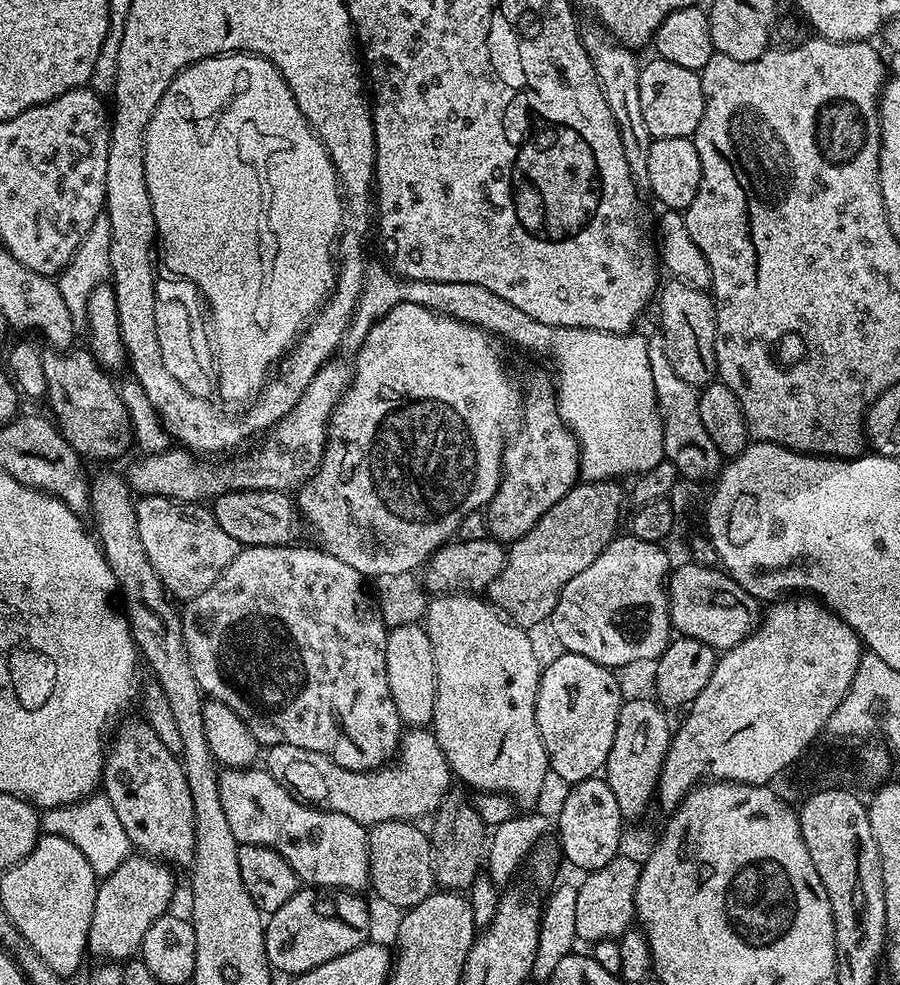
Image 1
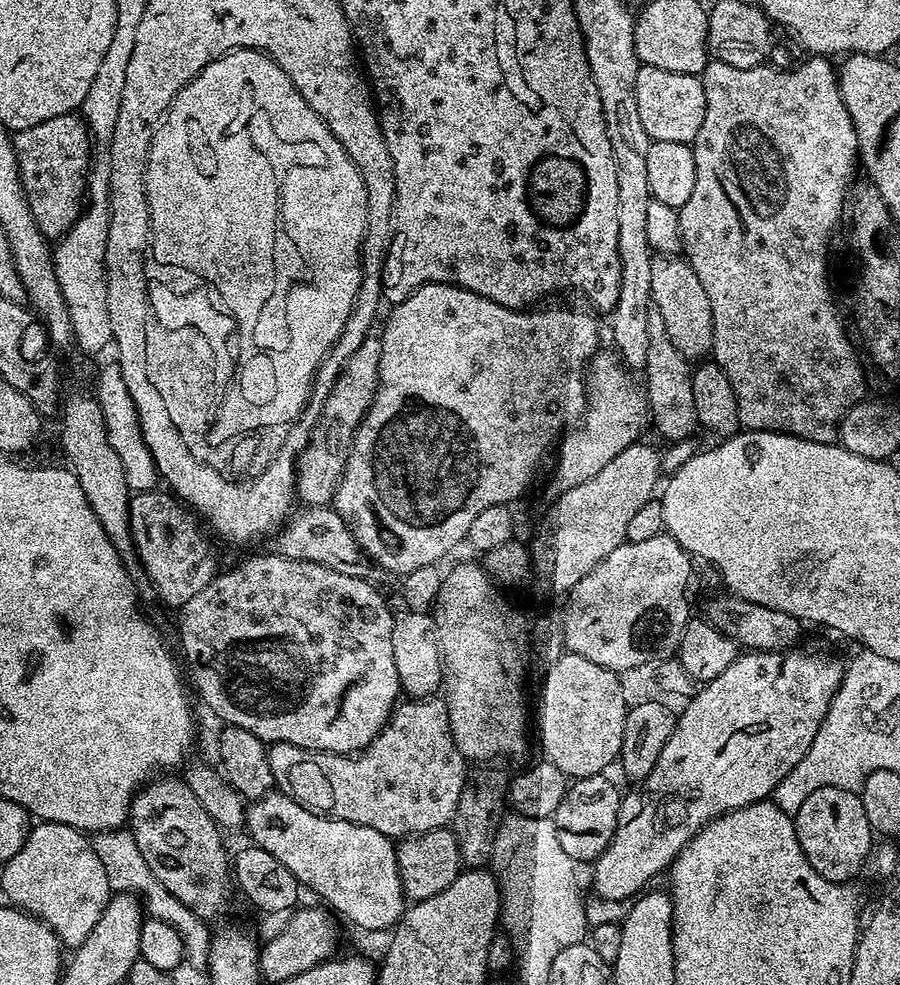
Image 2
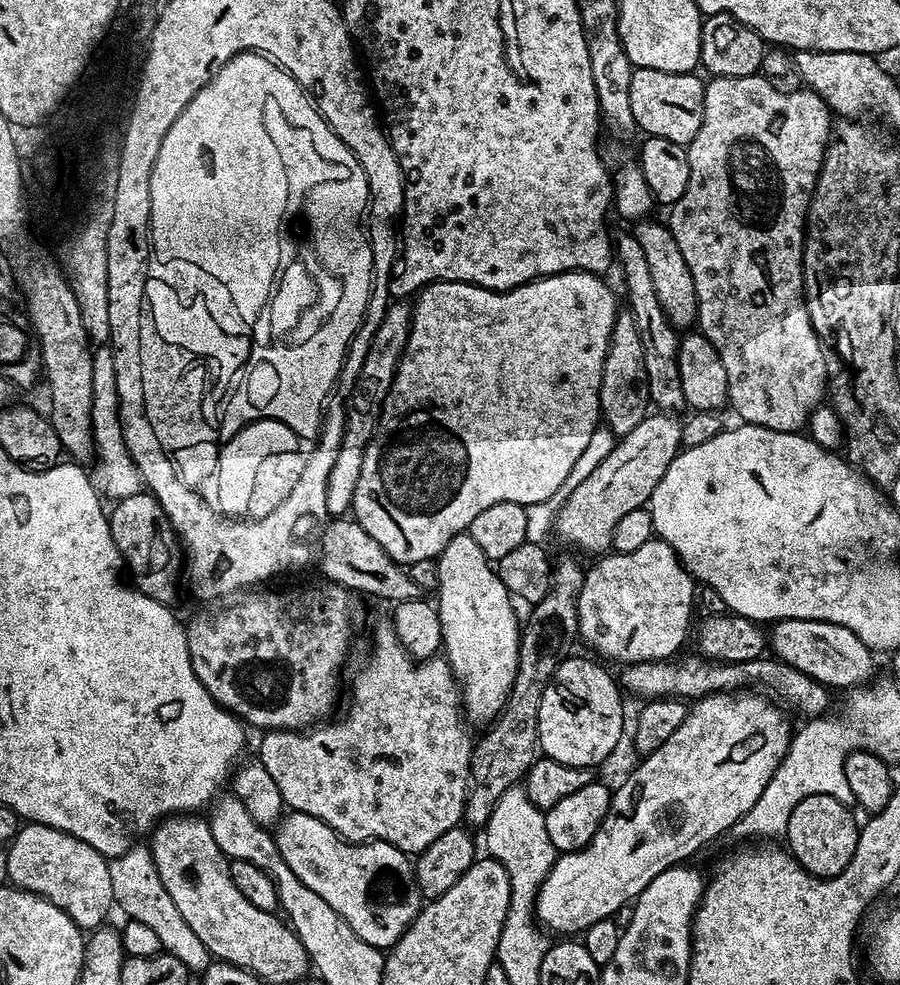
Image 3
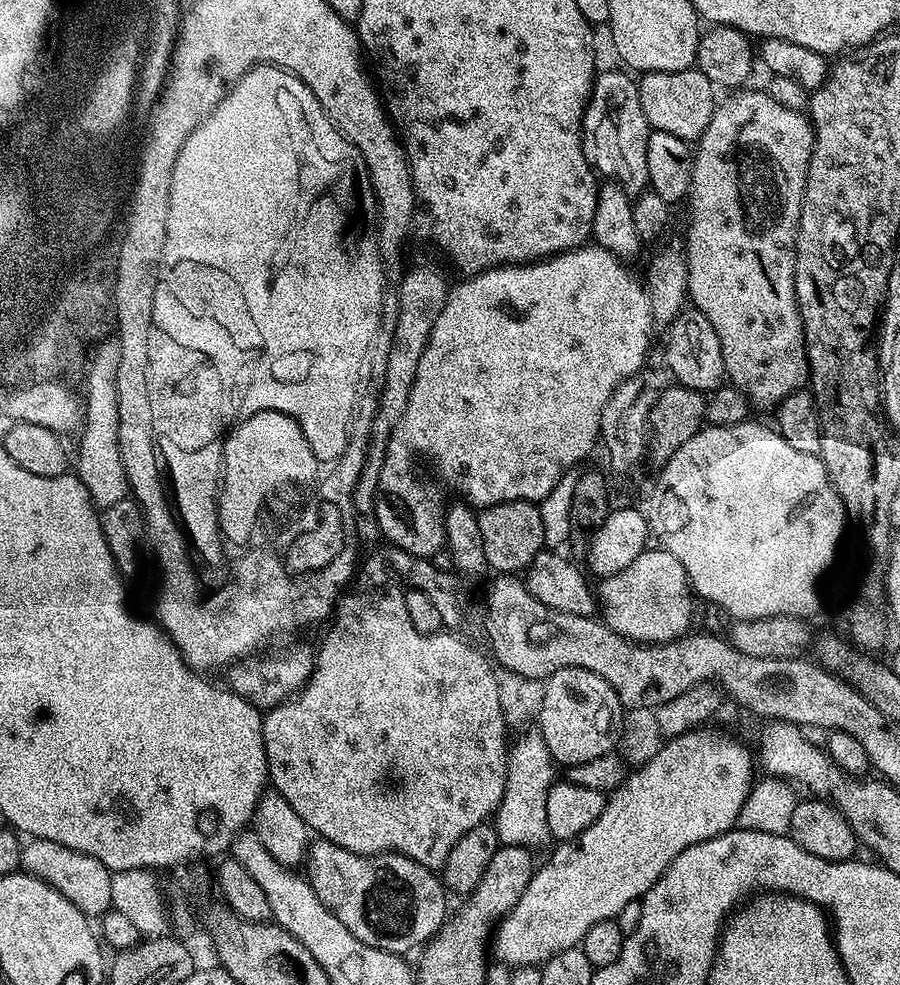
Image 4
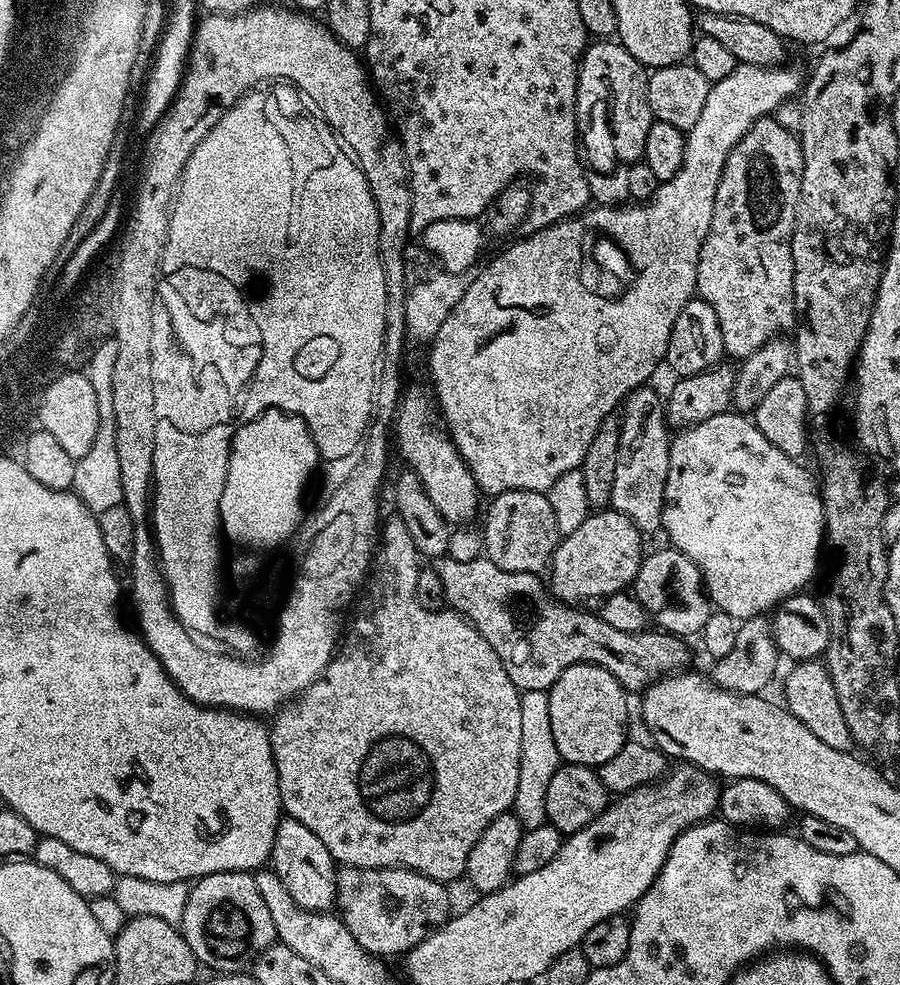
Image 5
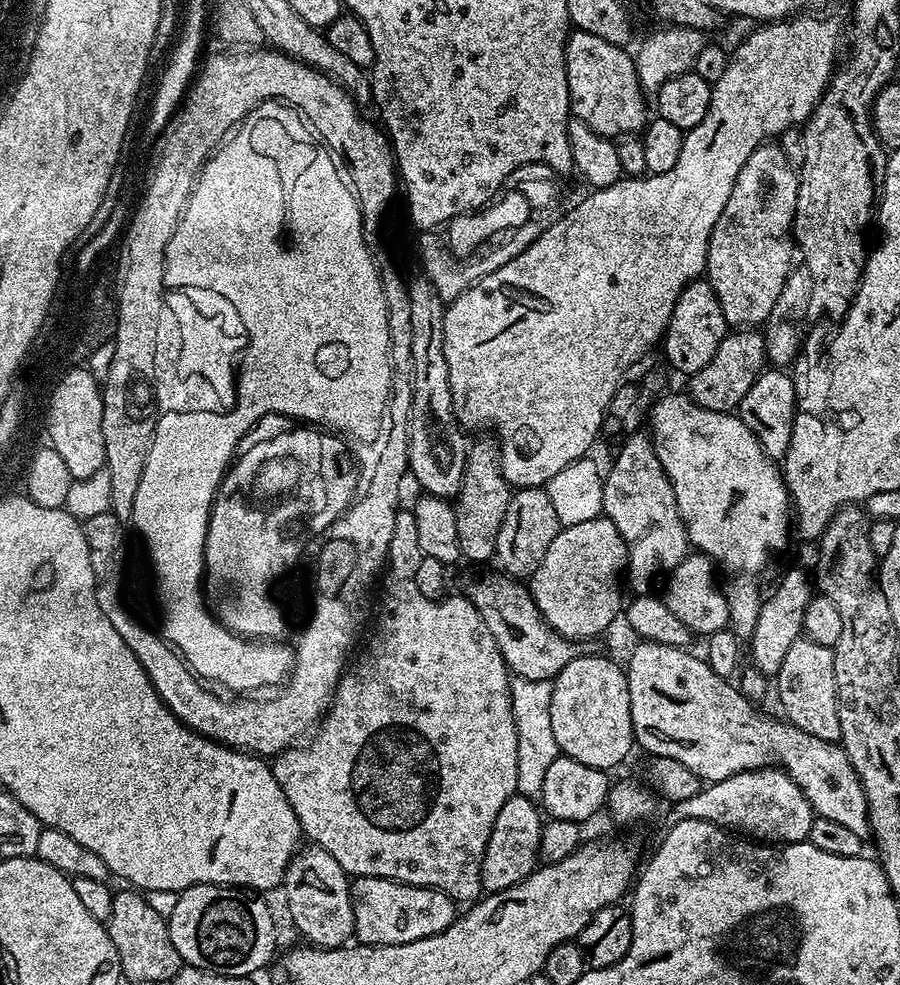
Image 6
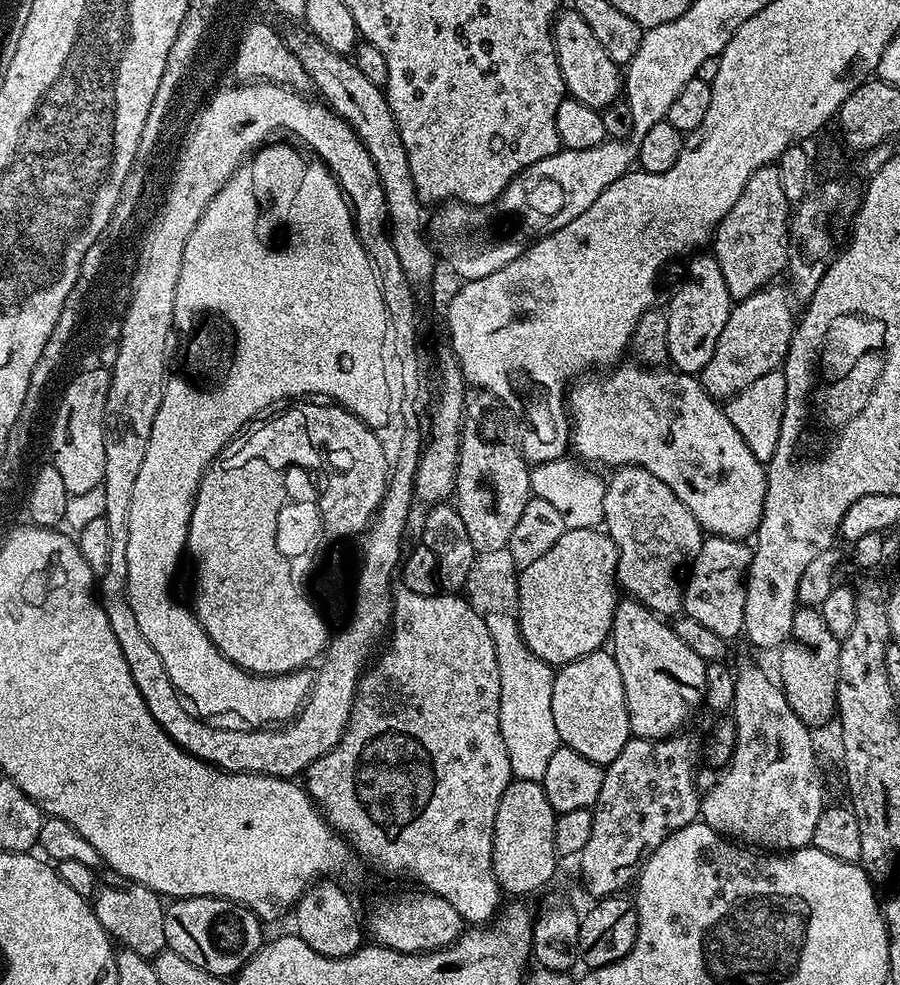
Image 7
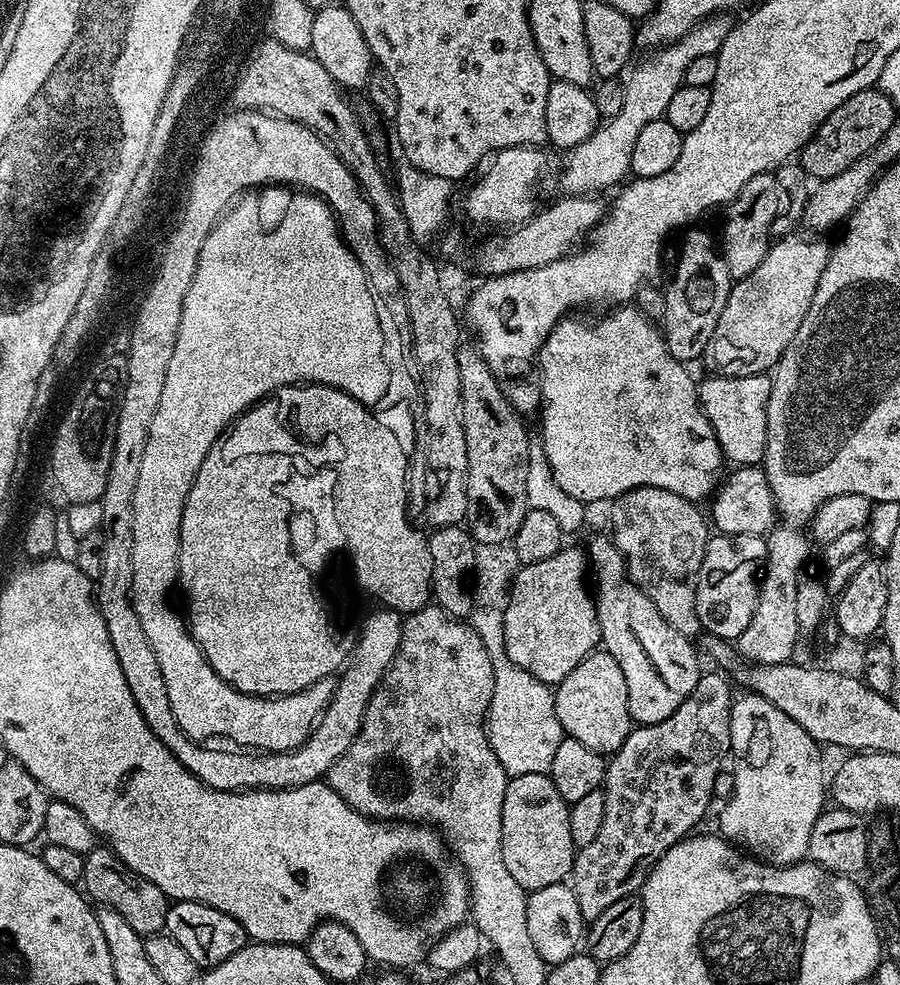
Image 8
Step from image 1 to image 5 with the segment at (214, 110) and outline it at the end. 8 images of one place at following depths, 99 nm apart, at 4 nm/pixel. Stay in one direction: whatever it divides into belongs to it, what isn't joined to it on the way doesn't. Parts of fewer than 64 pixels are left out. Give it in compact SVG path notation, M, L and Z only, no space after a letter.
M276 82L249 92L234 107L225 111L224 117L213 126L210 134L206 134L204 141L184 164L184 172L180 176L184 192L180 196L180 208L176 208L176 220L172 220L172 240L168 243L168 260L164 260L164 268L179 270L182 267L208 265L208 268L222 272L237 283L252 285L256 295L256 304L253 305L256 320L260 320L260 328L264 328L265 352L256 388L252 388L252 400L248 400L248 416L254 419L256 408L260 408L260 404L271 404L272 407L275 404L284 404L281 411L300 416L304 420L316 443L319 459L337 462L357 446L360 429L364 427L364 420L367 420L369 389L379 352L383 311L388 295L386 274L380 261L378 210L364 172L346 151L332 127L315 115L307 116L304 108L306 109L305 97L293 85Z

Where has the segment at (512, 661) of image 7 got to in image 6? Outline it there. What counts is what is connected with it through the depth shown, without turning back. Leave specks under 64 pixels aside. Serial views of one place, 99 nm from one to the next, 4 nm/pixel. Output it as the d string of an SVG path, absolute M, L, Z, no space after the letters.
M552 680L511 681L512 713L518 730L518 782L516 790L519 795L539 797L542 782L546 782L546 769L550 762L561 755L558 742L554 742L554 729L550 726L550 698L552 697Z

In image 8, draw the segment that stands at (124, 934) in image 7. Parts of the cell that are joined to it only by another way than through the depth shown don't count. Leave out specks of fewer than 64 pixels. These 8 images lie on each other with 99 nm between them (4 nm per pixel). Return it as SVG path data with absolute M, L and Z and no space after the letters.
M97 846L86 853L82 888L89 901L118 910L118 914L122 914L122 918L126 918L126 922L130 922L130 926L134 926L140 936L147 938L165 931L164 923L170 907L168 895L158 890L154 882L130 870L130 866L122 863L118 854L114 854L111 848Z

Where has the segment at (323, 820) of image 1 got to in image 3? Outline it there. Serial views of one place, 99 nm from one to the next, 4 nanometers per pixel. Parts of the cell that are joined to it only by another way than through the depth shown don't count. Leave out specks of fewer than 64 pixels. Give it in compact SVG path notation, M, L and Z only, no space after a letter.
M289 811L280 823L275 825L274 837L277 848L290 870L327 905L332 906L346 920L351 930L354 930L354 934L362 938L362 942L370 942L370 946L387 950L398 942L398 938L402 938L402 934L406 934L406 930L419 914L422 897L416 881L416 869L409 853L398 850L393 844L381 840L354 844L351 840L344 840L330 826L326 826L326 822L310 814L293 811Z

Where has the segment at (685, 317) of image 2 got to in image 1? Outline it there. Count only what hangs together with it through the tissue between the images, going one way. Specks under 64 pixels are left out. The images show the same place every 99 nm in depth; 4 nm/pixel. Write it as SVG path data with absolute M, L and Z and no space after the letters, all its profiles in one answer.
M669 279L668 285L658 292L660 324L658 331L664 335L666 358L682 382L690 382L694 389L701 389L717 379L716 370L716 306L705 289L695 288L684 280Z

